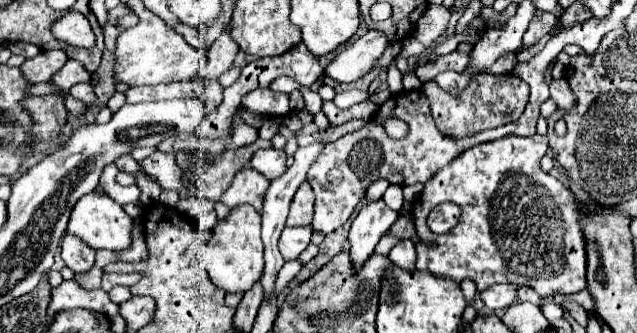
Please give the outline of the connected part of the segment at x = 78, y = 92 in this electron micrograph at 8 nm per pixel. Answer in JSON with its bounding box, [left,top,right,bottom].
[71,82,97,105]

